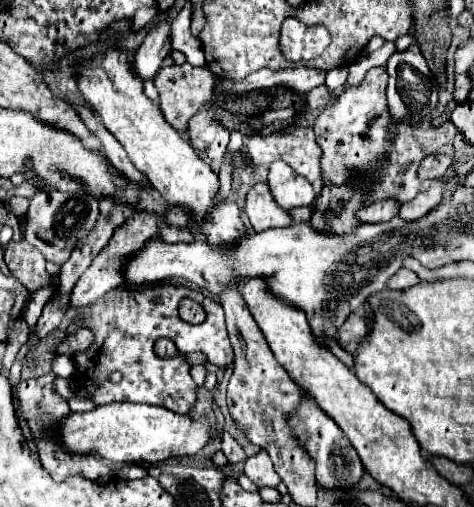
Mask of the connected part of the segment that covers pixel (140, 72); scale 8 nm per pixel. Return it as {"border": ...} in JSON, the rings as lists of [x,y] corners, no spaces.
{"border":[[[161,24],[159,28],[155,28],[153,32],[147,34],[147,38],[143,40],[141,48],[137,50],[135,58],[133,58],[133,72],[139,80],[147,82],[147,80],[153,80],[157,70],[161,68],[161,62],[163,58],[171,52],[171,46],[169,46],[169,24]]]}

